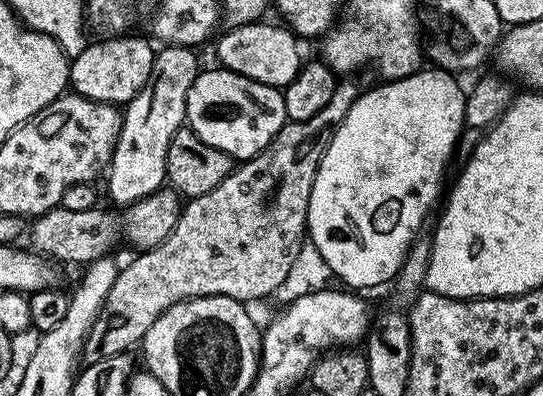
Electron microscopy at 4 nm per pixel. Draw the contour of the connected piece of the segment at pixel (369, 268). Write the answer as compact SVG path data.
M429 66L424 70L412 72L409 76L404 76L402 80L391 80L378 83L378 88L362 91L361 95L347 110L347 118L335 130L323 158L319 162L319 170L315 174L315 186L311 190L311 202L309 203L309 223L307 225L307 236L319 248L320 254L330 267L332 275L342 280L342 285L353 290L365 290L361 288L377 288L380 284L385 284L394 279L397 271L400 270L405 256L409 253L409 247L417 239L421 228L425 224L425 219L429 216L429 211L433 208L433 203L437 199L440 201L441 183L445 180L445 171L449 168L449 159L459 148L461 133L465 131L465 98L466 89L461 89L461 84L456 80L452 71L436 66Z

